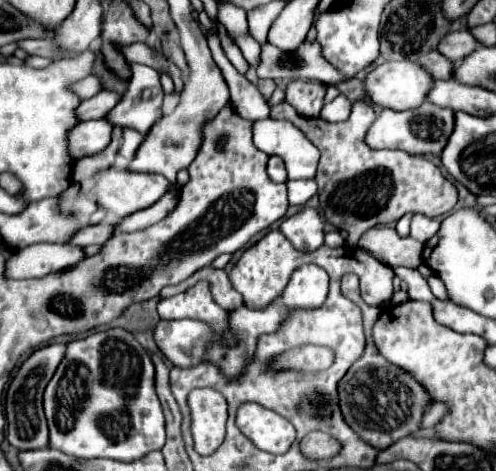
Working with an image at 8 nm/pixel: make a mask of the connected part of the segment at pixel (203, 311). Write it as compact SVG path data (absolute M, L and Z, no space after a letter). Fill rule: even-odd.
M205 280L197 282L183 294L161 300L157 310L161 319L164 320L197 318L197 320L209 322L217 332L223 334L225 344L235 346L235 338L227 332L227 312L213 300L209 282Z

